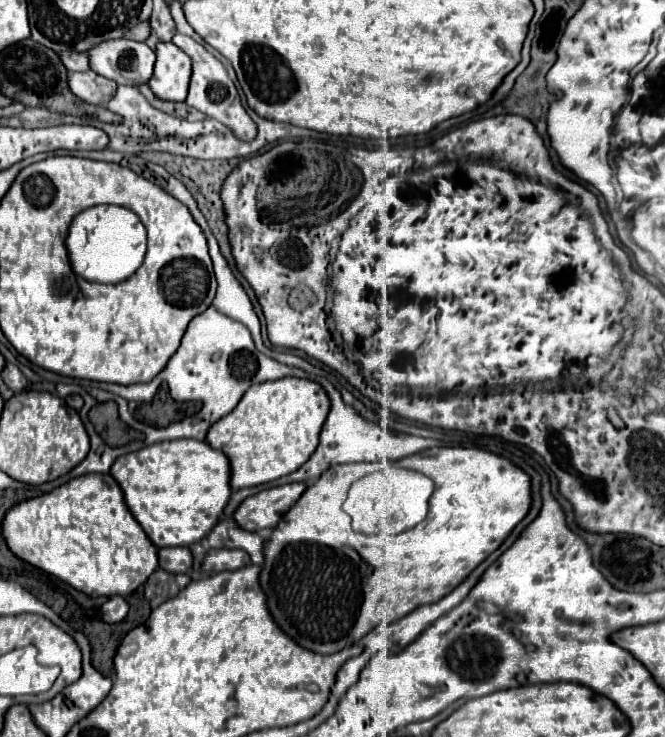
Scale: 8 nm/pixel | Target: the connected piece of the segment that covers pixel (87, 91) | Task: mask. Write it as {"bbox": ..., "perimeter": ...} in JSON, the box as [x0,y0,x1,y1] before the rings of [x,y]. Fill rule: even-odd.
{"bbox":[68,71,116,105],"perimeter":[[[82,71],[82,73],[68,73],[68,87],[70,91],[94,105],[106,105],[110,97],[116,93],[116,83],[110,79],[104,79],[102,75],[96,75],[94,71]]]}

